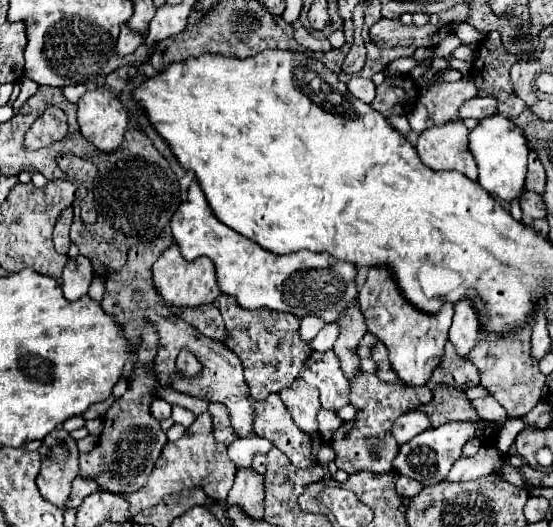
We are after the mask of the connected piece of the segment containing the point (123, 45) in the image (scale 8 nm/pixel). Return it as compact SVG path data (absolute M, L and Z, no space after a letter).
M123 24L121 32L119 32L119 40L117 40L117 54L119 56L127 56L127 54L135 52L143 42L145 42L143 36L129 32L129 28Z

